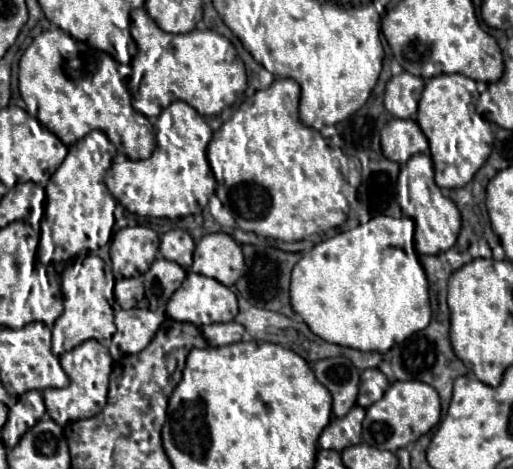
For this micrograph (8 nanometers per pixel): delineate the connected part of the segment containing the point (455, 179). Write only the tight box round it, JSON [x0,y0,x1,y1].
[417,73,493,189]

